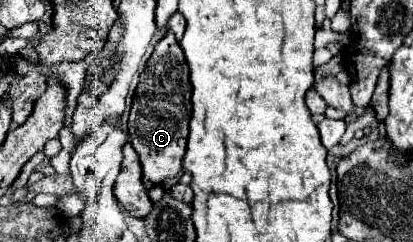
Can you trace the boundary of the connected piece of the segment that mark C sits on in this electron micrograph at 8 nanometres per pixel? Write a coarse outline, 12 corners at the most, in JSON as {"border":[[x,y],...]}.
{"border":[[174,33],[132,95],[146,189],[182,169],[192,85]]}

